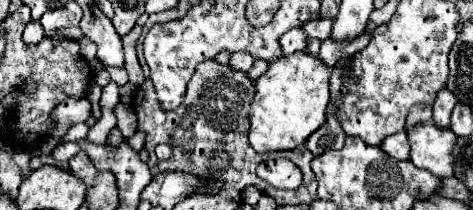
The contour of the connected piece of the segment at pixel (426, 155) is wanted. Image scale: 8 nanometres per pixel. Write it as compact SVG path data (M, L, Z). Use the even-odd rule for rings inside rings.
M426 122L408 134L408 142L414 166L436 174L440 180L454 176L452 150L456 146L456 134L452 134L450 128L438 128Z

